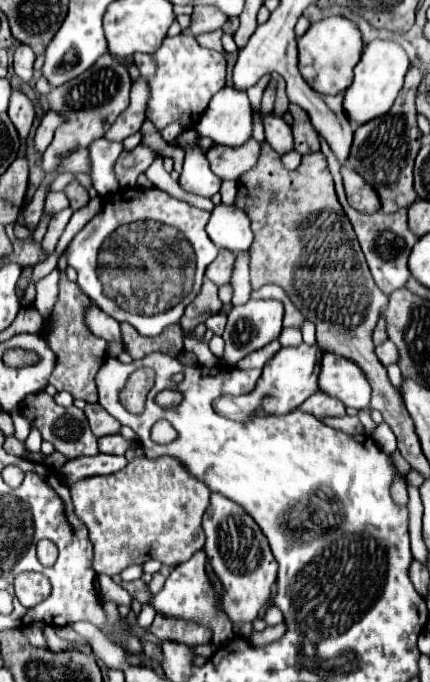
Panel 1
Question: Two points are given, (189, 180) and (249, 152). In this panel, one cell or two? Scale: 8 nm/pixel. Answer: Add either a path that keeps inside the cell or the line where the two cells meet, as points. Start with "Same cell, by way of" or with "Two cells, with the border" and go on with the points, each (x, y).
Two cells, with the border (206, 153), (207, 158), (209, 159), (209, 162), (211, 164), (212, 171), (214, 171), (214, 173), (222, 181)

